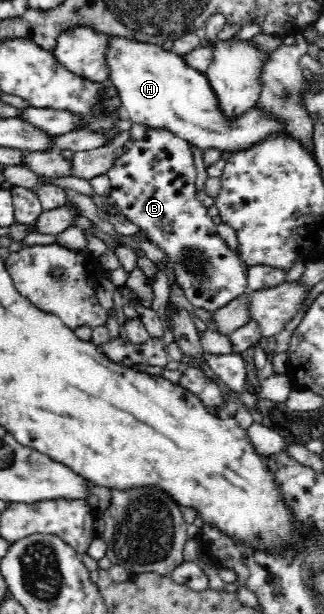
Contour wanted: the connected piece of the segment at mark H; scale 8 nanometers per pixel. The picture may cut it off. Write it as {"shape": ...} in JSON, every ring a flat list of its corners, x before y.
{"shape":[[108,35,105,50,106,51,104,52,104,60,106,60,106,67,109,76,108,84,113,85,113,89,115,89,115,91,117,92,117,97,119,97,120,106,124,112,124,117,128,120,131,120,134,123,146,124,147,127,151,128,169,129,177,136,191,142,192,144,196,144,197,146,199,146,199,148,202,148,203,151,205,148,209,148,209,146,211,146,213,148,217,148,220,152,224,153,225,155,228,155,233,151,237,151,245,147,250,147,254,144,254,142,265,138,269,133,278,133,279,131,287,133,286,130,284,130,284,128,280,128,278,122,271,120,270,116,264,116,262,112,258,112,258,110,254,110,254,108,251,108,249,111,243,114,243,116,239,116,239,118,237,118,235,122,232,122,232,120,228,120,228,118,224,118,224,116,220,114,217,99,215,99,215,93,211,91,211,87,209,87,209,81,207,81,207,76,205,75,205,73,197,72,197,70,191,68,191,65,188,65,186,63,184,57,179,56,178,54,175,54,172,51,163,49,162,45,143,43,125,37,120,37,117,35]]}

